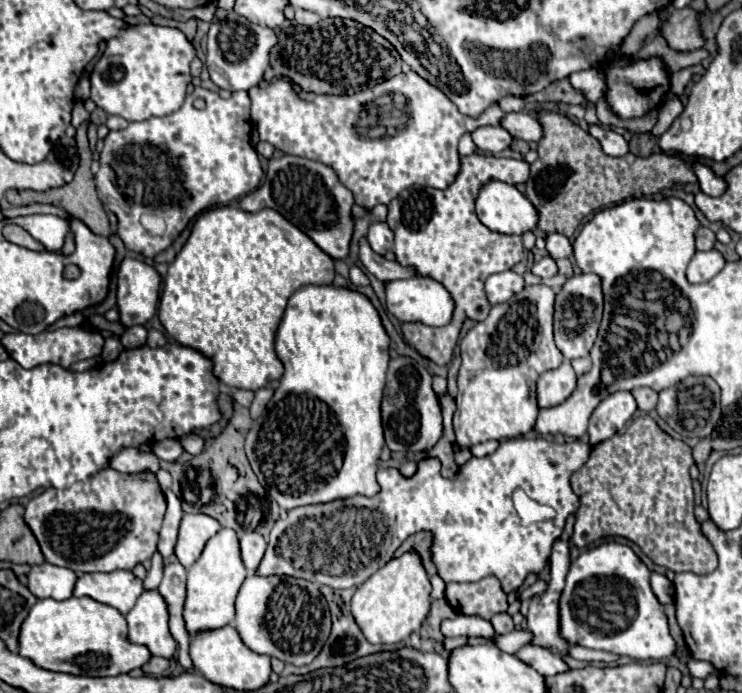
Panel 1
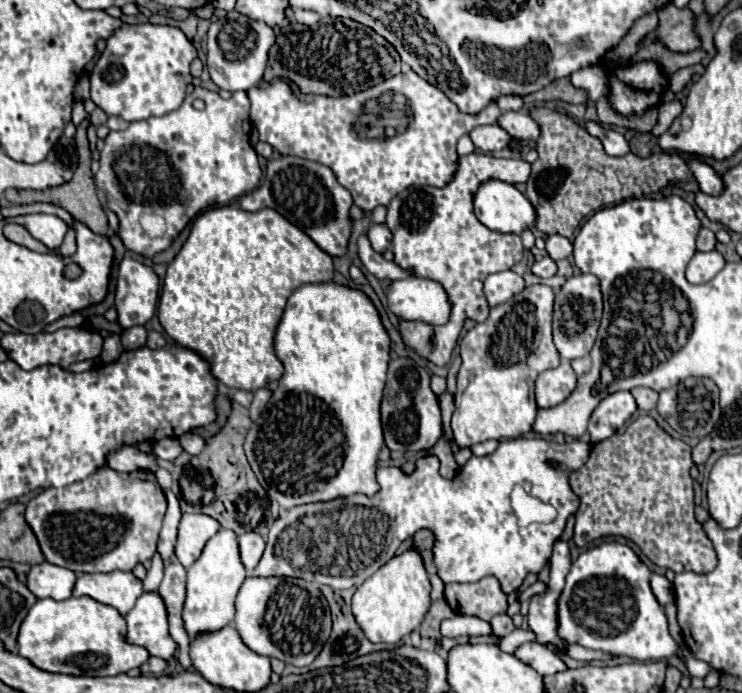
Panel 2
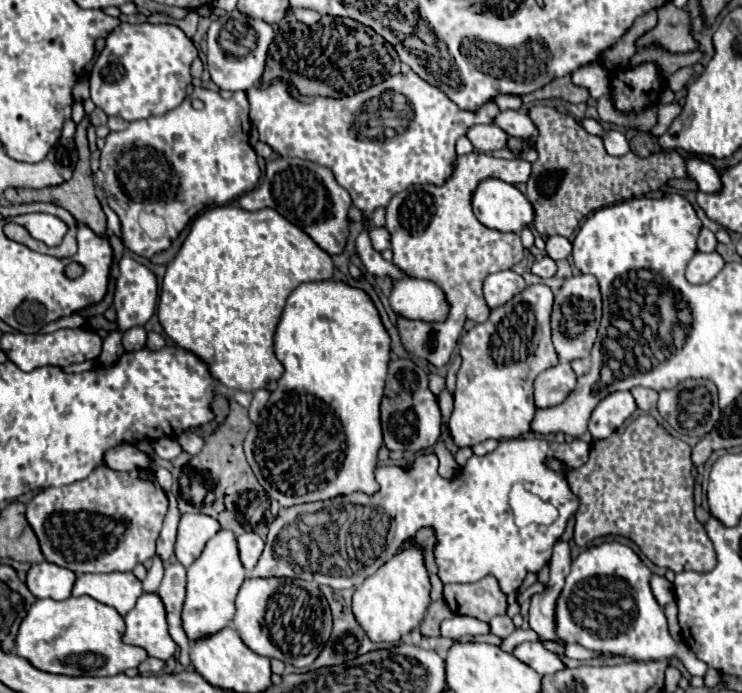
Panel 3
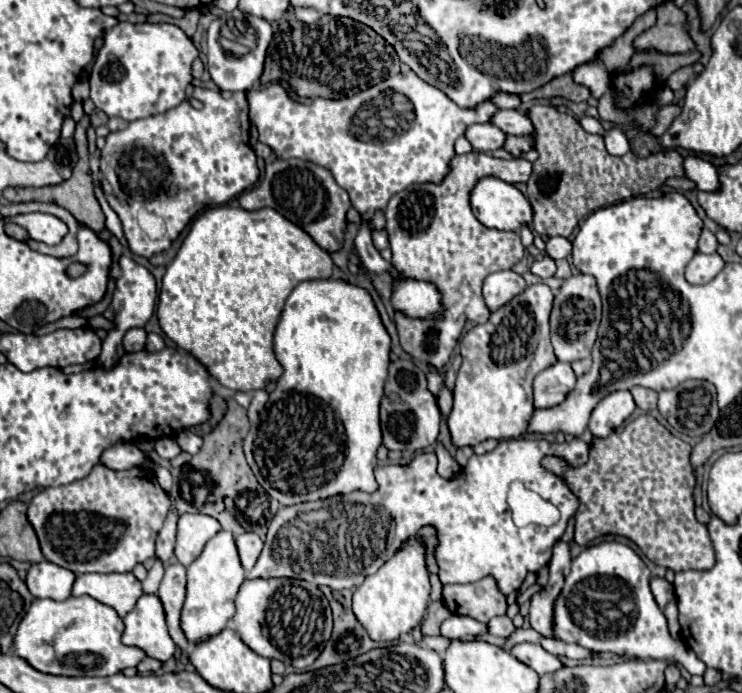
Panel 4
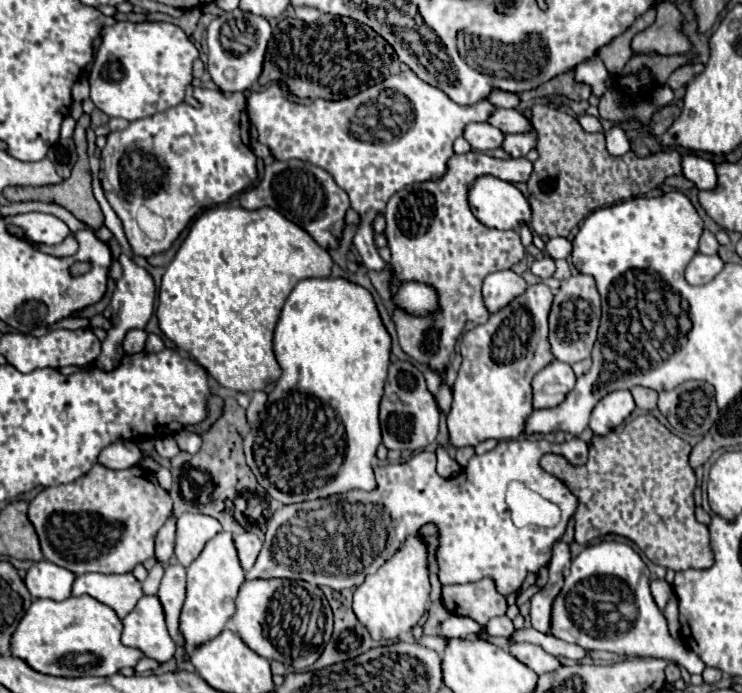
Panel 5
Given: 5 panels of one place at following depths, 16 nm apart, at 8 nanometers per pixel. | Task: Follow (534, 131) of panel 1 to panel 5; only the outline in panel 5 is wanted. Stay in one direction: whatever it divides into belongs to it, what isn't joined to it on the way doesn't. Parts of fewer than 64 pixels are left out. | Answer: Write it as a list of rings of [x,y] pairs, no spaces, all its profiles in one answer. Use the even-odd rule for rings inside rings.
[[[498,108],[488,122],[496,128],[500,128],[506,134],[520,134],[520,132],[532,132],[532,122],[520,112],[520,110],[502,110]]]

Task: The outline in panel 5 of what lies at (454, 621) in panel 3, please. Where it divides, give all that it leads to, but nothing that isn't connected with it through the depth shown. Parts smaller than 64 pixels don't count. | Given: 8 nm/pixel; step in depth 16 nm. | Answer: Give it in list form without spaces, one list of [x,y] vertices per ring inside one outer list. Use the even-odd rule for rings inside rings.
[[[450,616],[442,622],[442,636],[446,638],[464,638],[468,634],[480,634],[484,632],[482,624],[476,624],[476,620],[466,616]]]

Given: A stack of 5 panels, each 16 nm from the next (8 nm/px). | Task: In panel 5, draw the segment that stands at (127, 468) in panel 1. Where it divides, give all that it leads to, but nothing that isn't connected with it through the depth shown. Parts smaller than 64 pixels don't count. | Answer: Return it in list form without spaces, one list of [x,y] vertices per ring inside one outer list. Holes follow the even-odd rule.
[[[118,440],[100,452],[98,462],[112,470],[126,470],[132,466],[138,466],[142,462],[142,458],[144,458],[144,454],[140,452],[140,448],[134,442]]]

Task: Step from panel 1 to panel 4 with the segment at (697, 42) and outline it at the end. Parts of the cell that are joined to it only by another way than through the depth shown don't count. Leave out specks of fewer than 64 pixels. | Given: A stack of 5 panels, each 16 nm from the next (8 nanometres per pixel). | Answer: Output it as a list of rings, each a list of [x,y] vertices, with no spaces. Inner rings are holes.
[[[666,2],[658,6],[656,10],[658,10],[656,28],[636,38],[636,50],[656,48],[668,54],[680,54],[680,52],[694,50],[696,44],[688,34],[686,14],[680,8],[676,8],[672,2]]]

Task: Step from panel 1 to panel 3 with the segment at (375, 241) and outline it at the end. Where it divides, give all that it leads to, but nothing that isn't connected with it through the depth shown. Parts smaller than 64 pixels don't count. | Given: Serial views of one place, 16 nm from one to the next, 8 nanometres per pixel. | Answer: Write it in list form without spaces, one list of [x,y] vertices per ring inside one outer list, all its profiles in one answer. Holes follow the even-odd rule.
[[[370,226],[370,240],[376,252],[382,252],[390,246],[390,232],[386,226]]]

